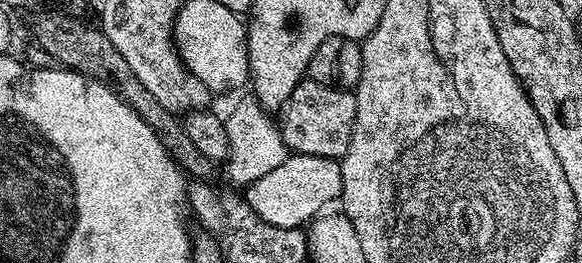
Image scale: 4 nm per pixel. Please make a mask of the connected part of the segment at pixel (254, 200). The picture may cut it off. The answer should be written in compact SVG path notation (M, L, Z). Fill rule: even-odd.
M292 153L289 154L288 158L286 158L286 160L284 161L284 163L282 163L282 165L275 167L272 171L270 171L270 173L264 175L264 177L261 177L261 179L258 179L258 181L254 182L250 186L247 186L245 188L244 193L246 193L246 201L249 207L253 210L251 212L259 220L262 220L274 226L278 226L279 229L294 231L297 230L298 228L301 228L302 226L305 226L306 224L309 224L316 216L319 216L328 207L326 206L328 203L332 201L334 203L336 200L339 200L341 189L342 189L342 173L339 160L324 158L322 156L310 156L310 155Z

